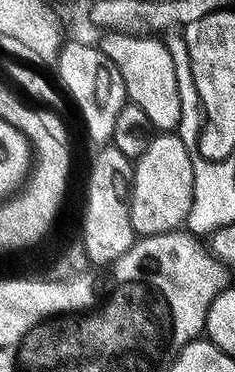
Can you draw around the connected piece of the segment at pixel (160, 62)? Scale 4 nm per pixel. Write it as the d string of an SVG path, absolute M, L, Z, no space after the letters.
M103 31L102 41L96 46L116 66L120 78L124 82L127 101L144 110L148 122L154 130L162 134L175 131L184 115L180 106L182 89L180 81L176 78L176 64L163 39L153 35L133 35L130 32Z

